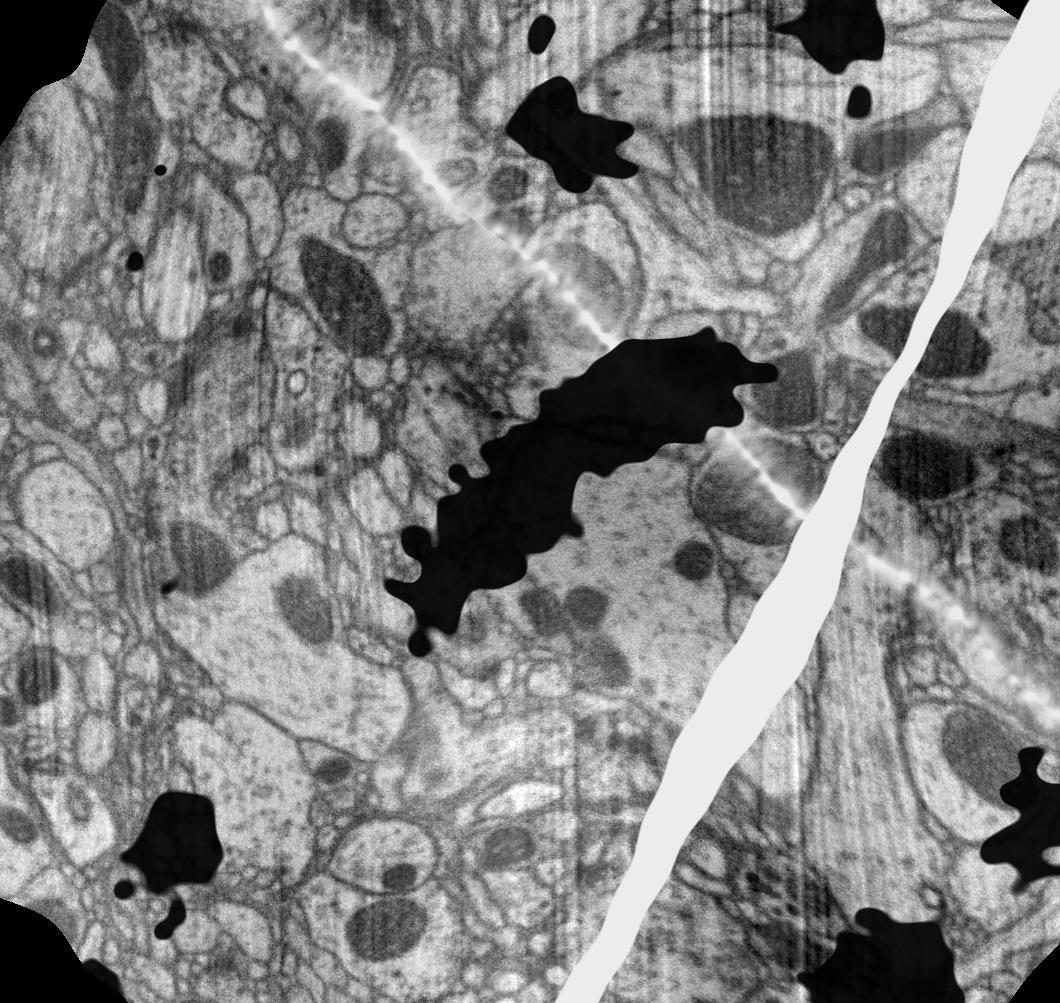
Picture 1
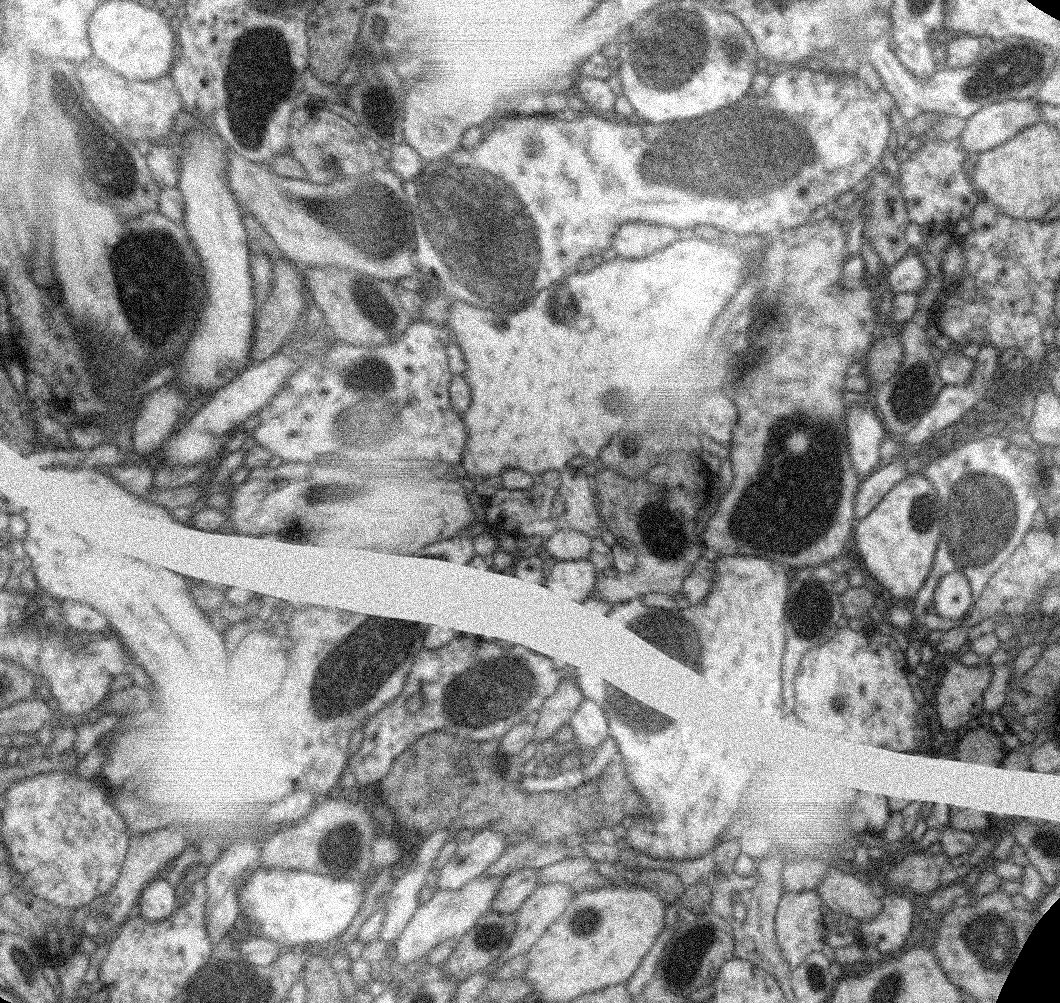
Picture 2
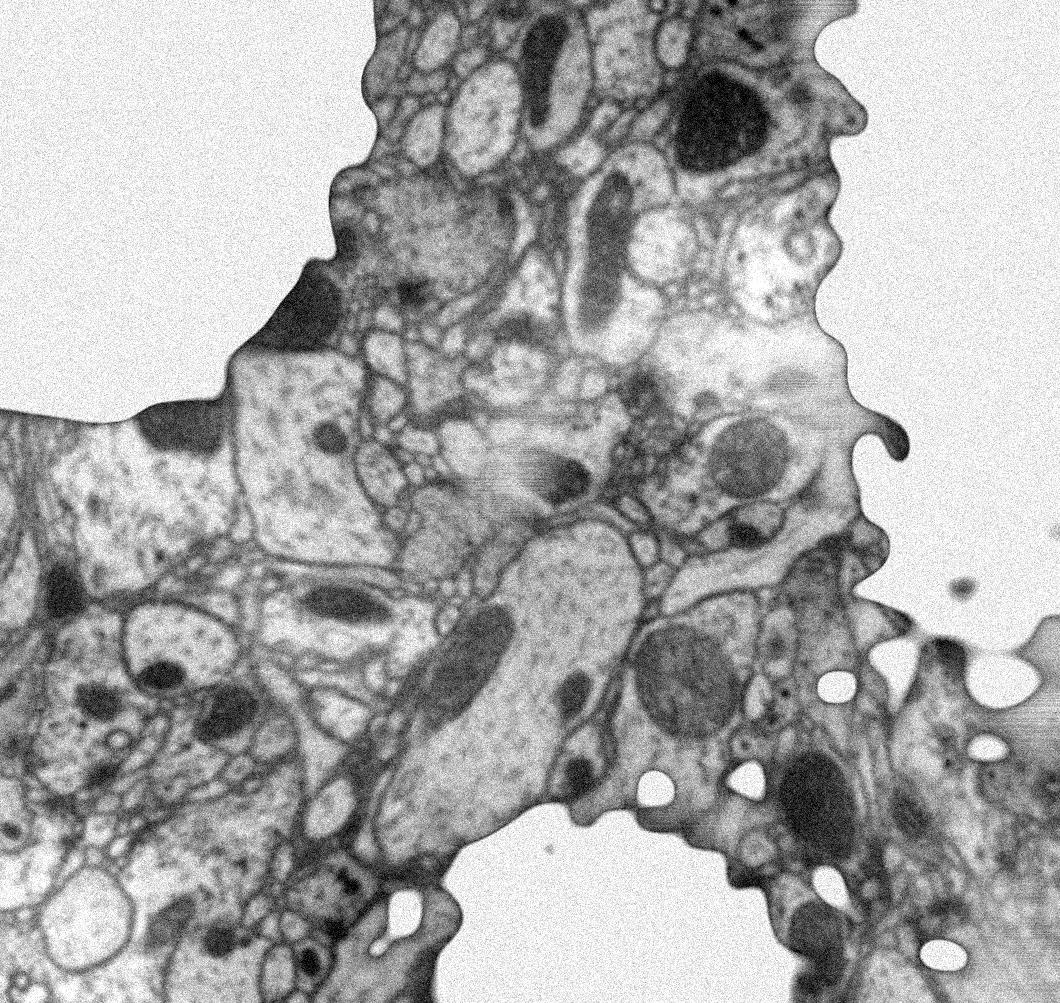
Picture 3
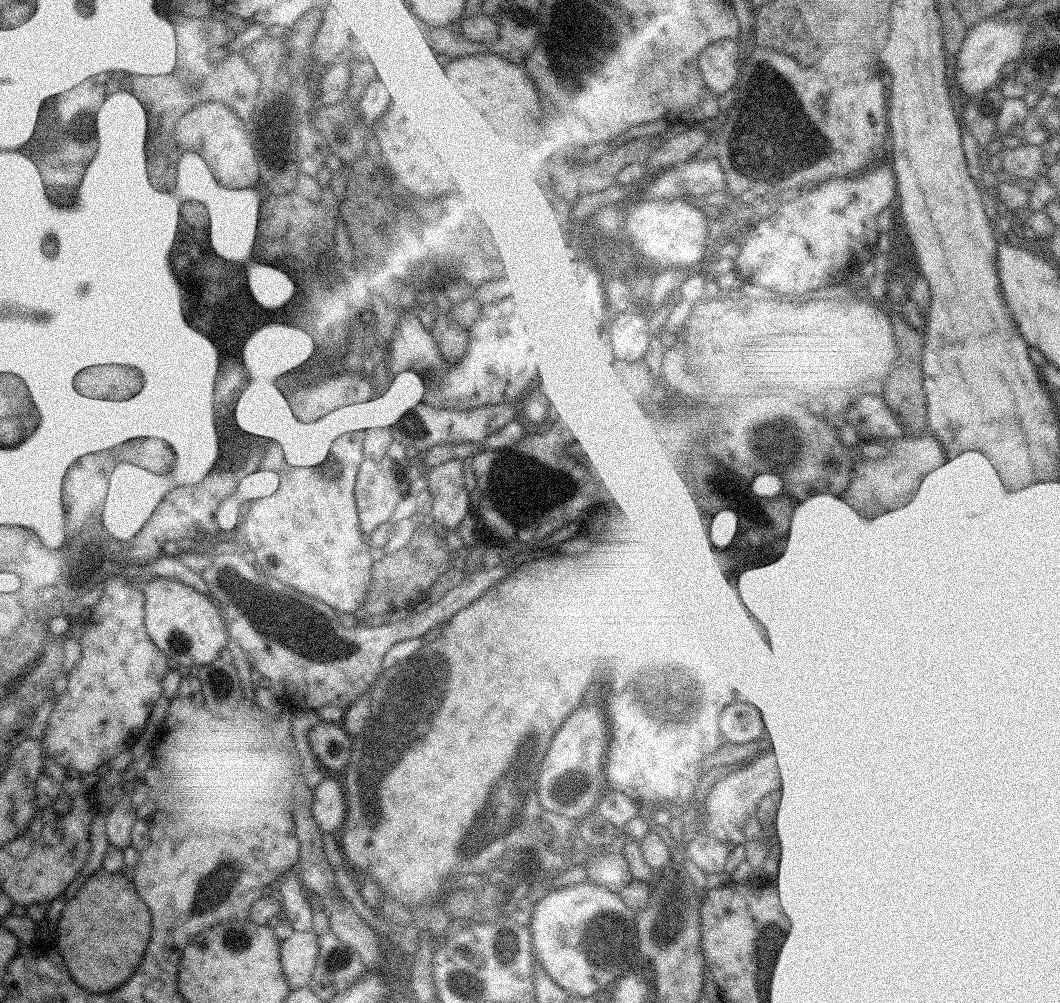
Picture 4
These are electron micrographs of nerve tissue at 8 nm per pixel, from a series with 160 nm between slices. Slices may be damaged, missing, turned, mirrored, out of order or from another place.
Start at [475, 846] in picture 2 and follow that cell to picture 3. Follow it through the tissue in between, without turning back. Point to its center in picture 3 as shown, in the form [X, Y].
[424, 140]

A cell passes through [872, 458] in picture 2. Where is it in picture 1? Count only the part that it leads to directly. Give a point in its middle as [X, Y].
[522, 797]

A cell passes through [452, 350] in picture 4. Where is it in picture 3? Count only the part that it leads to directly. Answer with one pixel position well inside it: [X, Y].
[436, 379]

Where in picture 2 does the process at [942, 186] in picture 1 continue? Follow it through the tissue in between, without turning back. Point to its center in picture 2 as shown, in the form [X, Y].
[139, 110]

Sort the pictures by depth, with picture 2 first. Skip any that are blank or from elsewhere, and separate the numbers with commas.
2, 1, 3, 4

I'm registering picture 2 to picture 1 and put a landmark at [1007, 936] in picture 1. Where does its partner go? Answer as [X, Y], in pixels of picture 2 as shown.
[838, 34]

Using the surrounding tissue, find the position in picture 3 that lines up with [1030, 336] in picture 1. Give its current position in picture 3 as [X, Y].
[967, 786]

